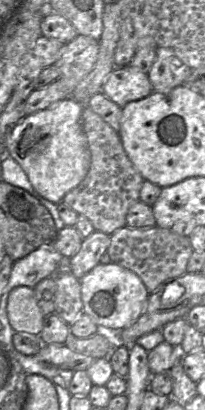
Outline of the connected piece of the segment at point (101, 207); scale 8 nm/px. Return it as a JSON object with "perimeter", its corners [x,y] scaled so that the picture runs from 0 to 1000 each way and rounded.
{"perimeter":[[[429,259],[405,266],[400,307],[439,366],[439,407],[405,441],[298,495],[424,529],[463,563],[541,573],[615,551],[620,520],[678,490],[702,434],[620,380],[580,324]]]}

